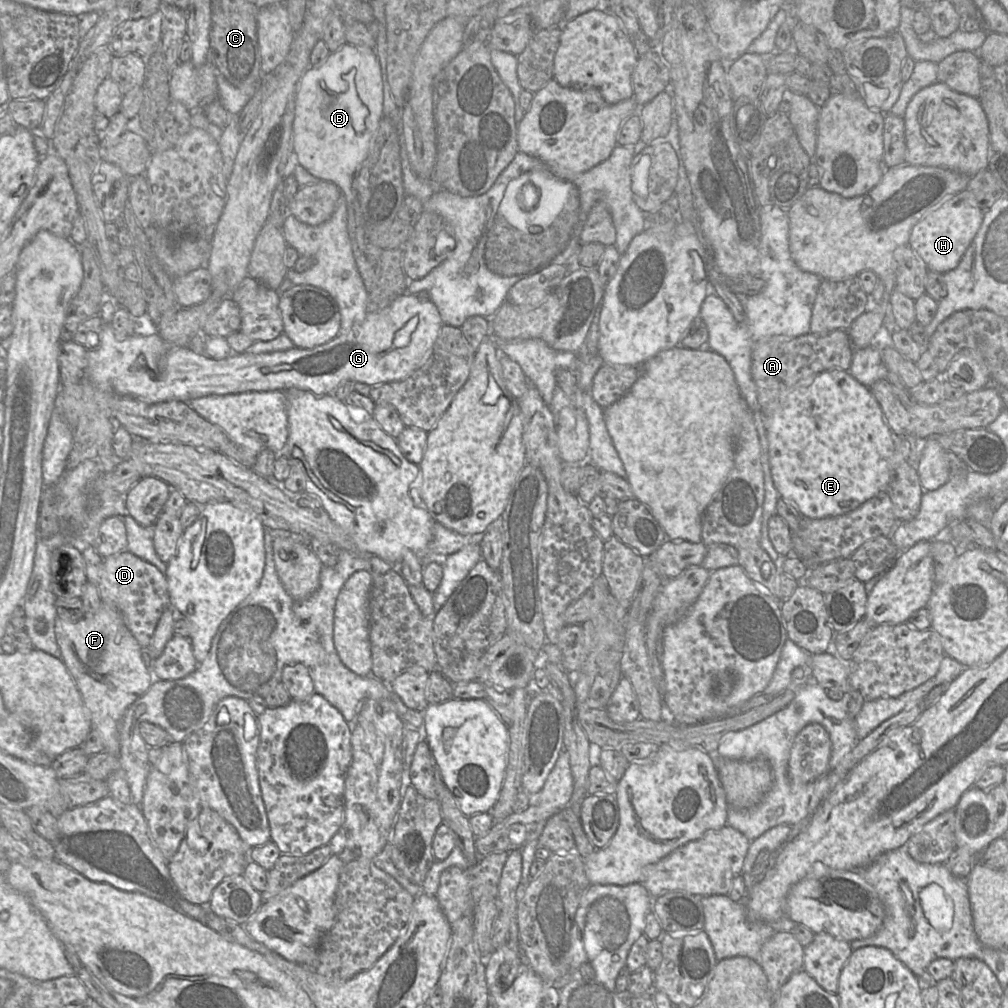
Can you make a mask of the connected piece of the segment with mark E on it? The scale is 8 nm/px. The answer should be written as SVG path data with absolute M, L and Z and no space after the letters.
M827 370L817 374L806 384L797 386L788 394L780 409L771 418L766 420L766 430L769 463L774 485L780 497L792 502L803 517L822 519L839 516L854 510L867 500L888 489L891 477L892 458L895 453L895 435L888 426L884 414L871 394L870 389L858 382L848 370Z

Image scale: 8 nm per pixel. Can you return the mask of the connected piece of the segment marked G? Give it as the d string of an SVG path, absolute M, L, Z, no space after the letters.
M405 293L388 307L367 313L365 318L348 332L338 334L331 341L314 348L293 347L285 351L261 354L232 353L223 359L213 359L189 347L168 343L158 334L149 336L132 334L124 340L117 340L111 325L105 323L100 333L99 347L87 352L85 378L79 383L60 388L57 409L61 409L74 433L74 448L67 461L66 470L74 468L87 459L96 461L103 472L112 471L120 463L121 460L114 454L111 445L115 422L107 407L109 392L129 395L148 403L159 403L168 400L189 402L209 395L290 389L309 391L316 396L323 396L330 394L341 383L348 380L375 387L383 383L403 380L419 369L431 355L442 326L439 311L430 299L420 300L415 294Z

